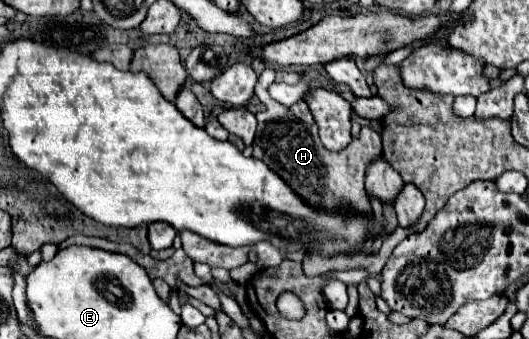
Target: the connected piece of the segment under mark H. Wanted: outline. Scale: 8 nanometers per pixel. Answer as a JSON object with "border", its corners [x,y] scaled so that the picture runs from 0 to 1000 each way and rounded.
{"border":[[[497,271],[501,283],[501,324],[497,330],[486,330],[486,401],[478,413],[478,460],[497,472],[509,496],[516,496],[565,578],[573,578],[584,602],[592,608],[607,608],[607,614],[667,614],[667,619],[679,619],[679,625],[701,625],[701,602],[698,602],[698,584],[694,584],[694,566],[690,566],[690,543],[686,543],[686,525],[690,525],[690,496],[694,496],[694,472],[701,472],[701,460],[716,460],[720,448],[720,401],[716,389],[705,378],[705,372],[686,372],[682,378],[682,401],[679,407],[667,407],[648,442],[641,448],[622,448],[607,413],[603,413],[603,389],[599,389],[599,372],[592,366],[588,383],[577,360],[565,360],[565,348],[554,348],[550,324],[520,295],[512,295],[505,283],[505,271]]]}

